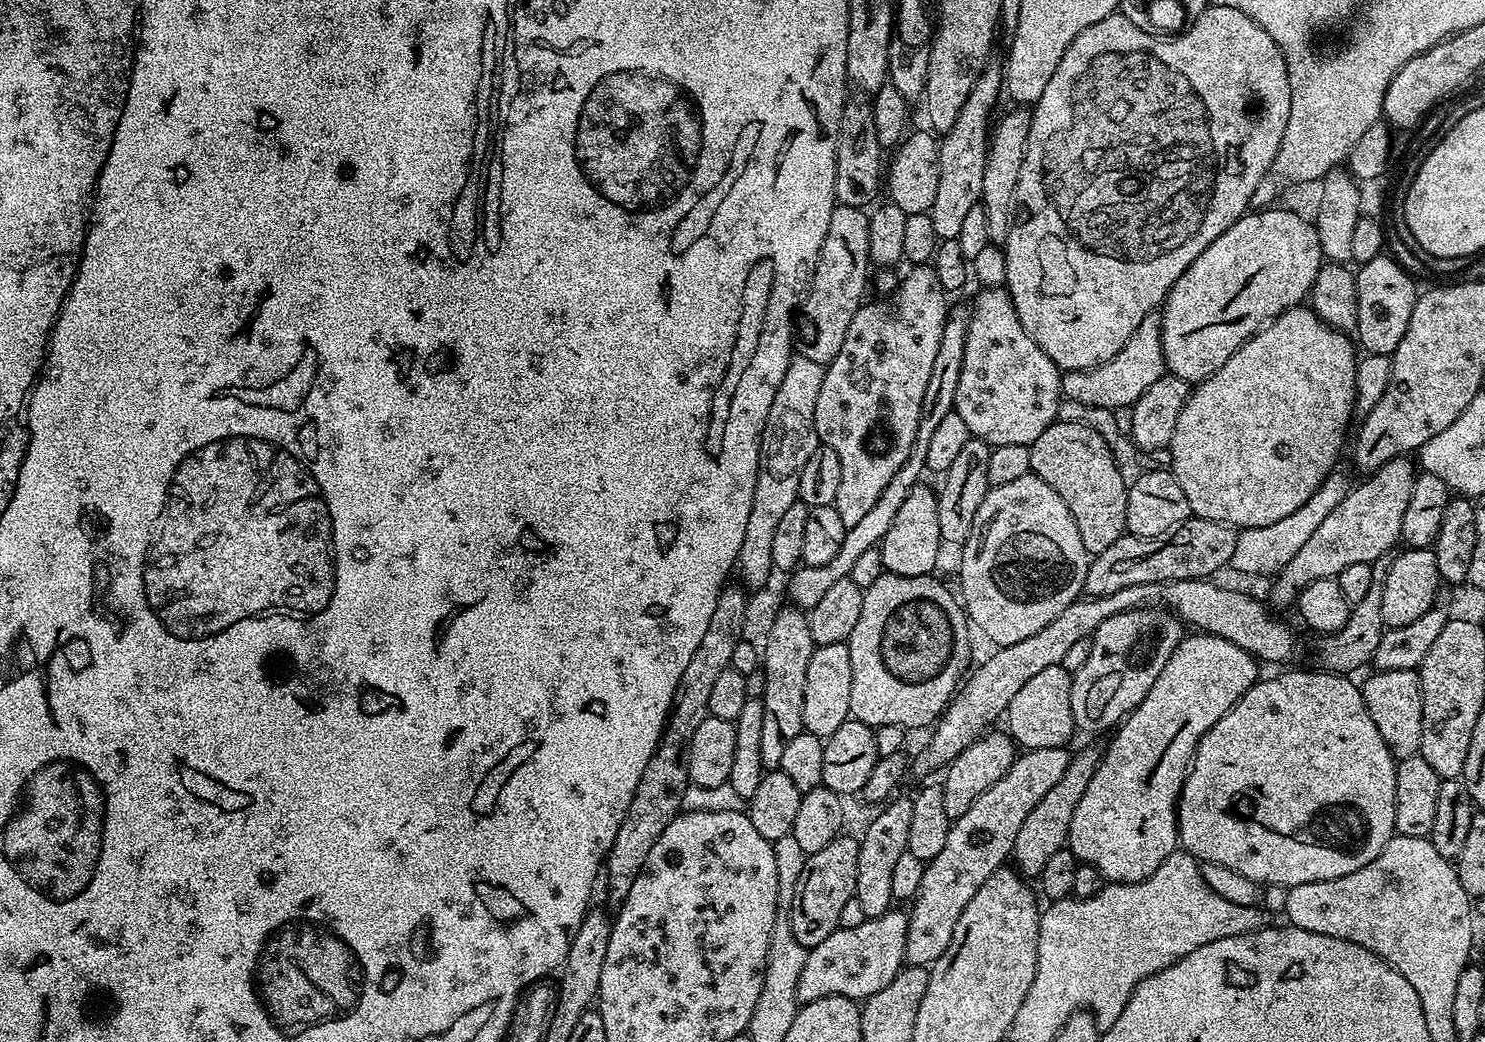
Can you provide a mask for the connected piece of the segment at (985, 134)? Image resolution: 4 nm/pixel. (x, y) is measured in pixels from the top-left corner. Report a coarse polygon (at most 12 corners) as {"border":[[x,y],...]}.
{"border":[[985,67],[940,145],[934,234],[954,240],[982,194],[1002,72]]}

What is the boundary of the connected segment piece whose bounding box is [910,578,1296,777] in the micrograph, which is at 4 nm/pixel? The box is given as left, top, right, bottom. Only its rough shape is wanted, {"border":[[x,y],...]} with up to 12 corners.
{"border":[[1208,578],[1126,586],[1066,606],[967,673],[911,761],[947,769],[1014,694],[1114,614],[1175,612],[1257,661],[1295,658],[1263,599]]}

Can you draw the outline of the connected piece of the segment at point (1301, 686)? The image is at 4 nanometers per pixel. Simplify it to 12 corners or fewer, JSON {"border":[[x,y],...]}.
{"border":[[1344,674],[1200,739],[1178,844],[1290,889],[1392,841],[1396,765]]}

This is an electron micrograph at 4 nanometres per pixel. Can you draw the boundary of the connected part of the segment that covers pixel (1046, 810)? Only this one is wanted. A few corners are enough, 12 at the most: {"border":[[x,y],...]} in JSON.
{"border":[[1101,749],[1071,753],[1064,776],[1030,810],[1011,863],[1039,878],[1065,847]]}

